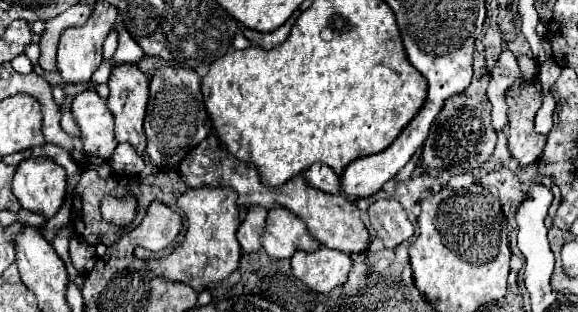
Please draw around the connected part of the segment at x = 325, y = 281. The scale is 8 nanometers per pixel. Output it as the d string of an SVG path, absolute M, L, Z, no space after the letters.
M318 246L318 250L314 252L304 252L304 250L296 250L292 256L292 274L302 280L310 290L314 292L322 292L328 294L332 292L336 286L342 286L348 278L348 272L352 268L352 258L350 254L338 252L338 250L330 250L326 246Z

